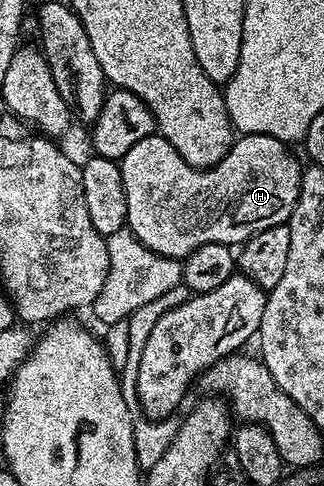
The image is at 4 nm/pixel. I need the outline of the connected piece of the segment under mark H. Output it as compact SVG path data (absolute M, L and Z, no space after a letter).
M160 134L142 138L139 142L135 142L135 146L131 146L131 150L127 150L127 154L123 154L123 158L119 162L121 173L123 174L123 194L127 194L127 218L125 219L125 223L129 231L135 234L135 238L139 238L139 242L143 242L143 246L155 250L161 256L169 256L173 260L186 258L205 243L240 246L246 240L250 240L255 234L259 234L259 230L267 230L271 226L279 226L286 223L289 216L295 210L295 202L299 198L303 164L300 164L293 157L293 151L294 149L290 145L285 144L279 138L271 138L267 134L241 134L234 139L225 157L215 166L211 166L210 168L192 168L190 164L183 162L183 158L179 158L179 150L175 150L175 146L171 146L171 142L164 140Z

